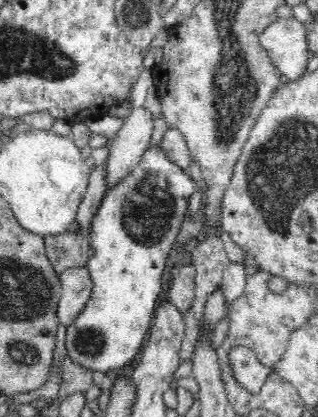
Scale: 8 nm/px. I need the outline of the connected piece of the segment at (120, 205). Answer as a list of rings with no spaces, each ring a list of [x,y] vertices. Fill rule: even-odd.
[[[158,146],[150,147],[140,158],[138,166],[114,188],[106,190],[102,206],[94,216],[88,232],[89,259],[87,269],[91,276],[90,298],[83,309],[66,328],[66,354],[80,366],[92,372],[118,372],[120,368],[138,359],[149,334],[150,322],[156,312],[156,302],[162,290],[162,274],[168,254],[176,242],[183,214],[190,204],[190,196],[200,184],[165,157]]]

